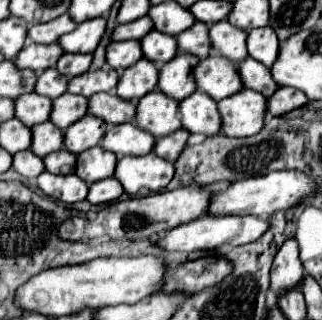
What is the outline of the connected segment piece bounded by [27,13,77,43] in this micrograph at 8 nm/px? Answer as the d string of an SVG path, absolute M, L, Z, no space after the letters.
M65 13L63 17L57 17L53 21L31 25L27 39L35 41L35 43L55 43L55 41L59 41L61 35L73 31L75 27L77 27L77 23L69 17L69 13Z

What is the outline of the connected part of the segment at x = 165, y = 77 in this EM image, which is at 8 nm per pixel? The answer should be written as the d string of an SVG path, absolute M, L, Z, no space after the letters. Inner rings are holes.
M177 53L169 63L161 67L159 89L177 101L183 101L187 95L191 95L197 89L193 77L193 69L197 63L199 57L189 53Z

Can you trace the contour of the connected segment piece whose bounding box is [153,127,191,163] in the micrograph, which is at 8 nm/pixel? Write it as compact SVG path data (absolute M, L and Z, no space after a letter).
M183 127L183 129L179 129L179 131L175 131L175 133L167 135L167 137L157 139L153 151L155 151L159 157L163 157L163 159L175 163L175 161L179 159L179 155L181 155L181 151L183 151L183 147L185 147L189 135L191 135L191 133Z

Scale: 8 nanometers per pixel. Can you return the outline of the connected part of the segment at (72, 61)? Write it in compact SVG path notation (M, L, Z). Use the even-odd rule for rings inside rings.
M65 53L59 61L57 61L57 69L67 75L67 77L75 77L81 75L85 71L89 71L93 61L93 55L83 55L83 53Z

